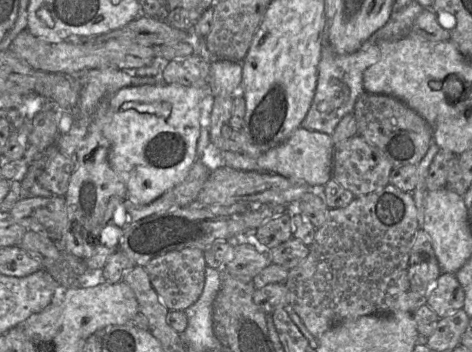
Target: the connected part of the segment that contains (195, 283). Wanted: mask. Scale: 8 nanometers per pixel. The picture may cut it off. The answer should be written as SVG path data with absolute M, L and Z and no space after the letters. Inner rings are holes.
M198 248L169 251L153 258L145 266L153 288L170 311L185 311L199 299L205 285L207 266L204 251Z

